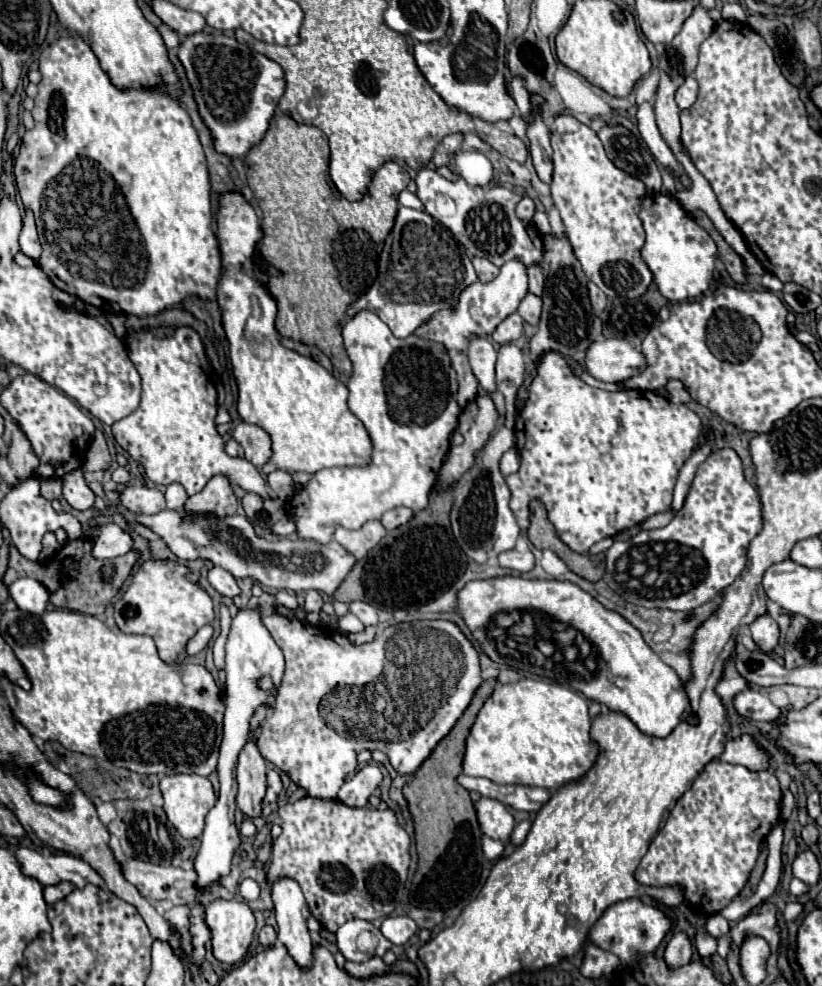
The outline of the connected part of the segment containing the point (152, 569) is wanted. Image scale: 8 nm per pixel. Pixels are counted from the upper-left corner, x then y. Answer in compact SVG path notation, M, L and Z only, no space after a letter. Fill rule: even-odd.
M144 560L130 576L128 588L114 604L114 620L126 634L148 634L158 646L158 654L164 662L176 662L178 654L186 648L186 642L198 632L198 628L214 622L212 598L198 584L188 578L190 568L174 560Z

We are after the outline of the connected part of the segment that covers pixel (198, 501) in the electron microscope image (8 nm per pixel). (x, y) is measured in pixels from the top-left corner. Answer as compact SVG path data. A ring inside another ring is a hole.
M214 476L206 488L194 496L188 498L184 510L194 510L198 514L216 514L218 518L236 514L240 502L234 496L230 488L230 478L228 476Z

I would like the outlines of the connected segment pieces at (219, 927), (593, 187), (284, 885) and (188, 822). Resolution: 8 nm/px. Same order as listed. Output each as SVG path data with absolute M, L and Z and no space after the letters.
M214 900L204 910L212 932L212 954L226 964L238 964L254 938L256 918L242 900Z
M556 116L550 124L554 148L554 174L550 192L554 206L566 226L566 236L580 260L584 274L608 296L624 294L640 298L646 294L654 276L640 256L646 234L640 220L646 184L626 170L620 170L604 152L596 132L572 116Z
M286 876L278 878L272 884L272 902L278 922L278 940L300 966L308 968L312 964L312 940L306 928L310 908L298 882Z
M172 774L160 780L164 812L184 838L198 838L204 830L204 818L216 802L208 778L196 774Z

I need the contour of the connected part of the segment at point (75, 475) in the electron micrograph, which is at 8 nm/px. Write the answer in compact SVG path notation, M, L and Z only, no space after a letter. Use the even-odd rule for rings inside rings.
M74 470L70 474L66 474L62 478L64 482L64 499L74 510L90 510L94 506L94 492L88 488L88 484L84 482L84 476L82 476L82 470Z

